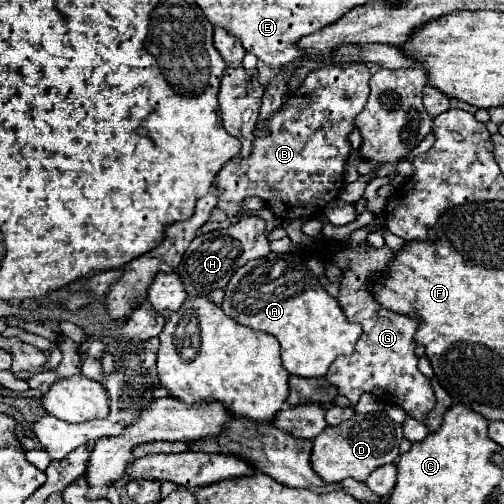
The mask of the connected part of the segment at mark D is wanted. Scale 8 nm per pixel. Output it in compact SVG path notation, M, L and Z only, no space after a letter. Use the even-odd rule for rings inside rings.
M385 412L355 414L349 422L343 422L339 428L327 426L313 440L311 468L325 482L341 482L343 478L355 478L357 482L365 482L375 468L397 462L401 440L401 424L393 422Z

